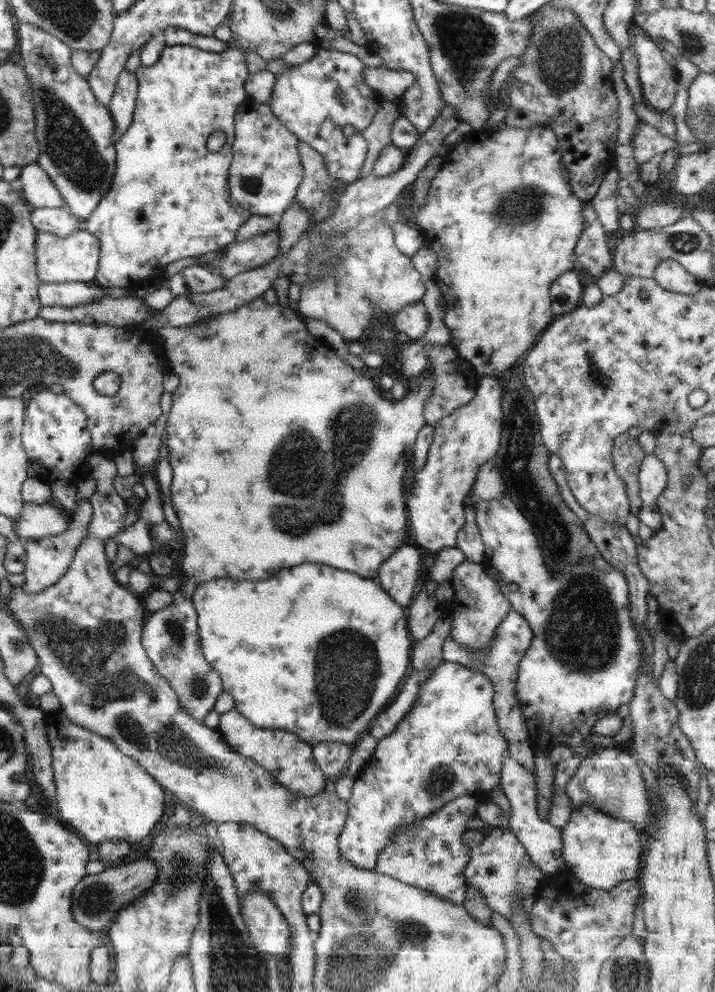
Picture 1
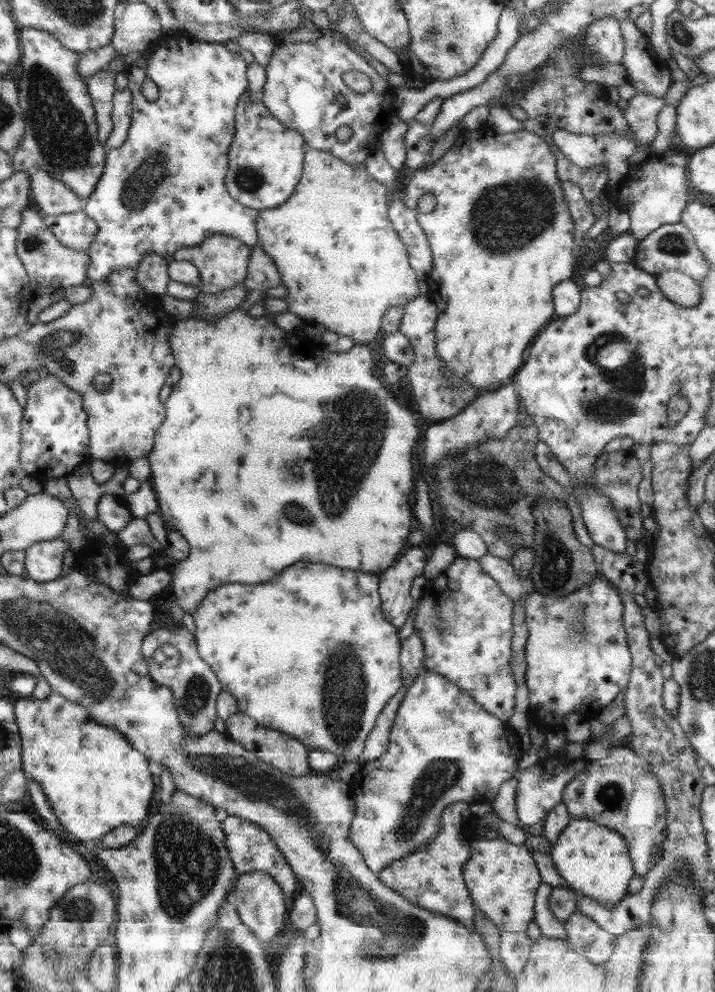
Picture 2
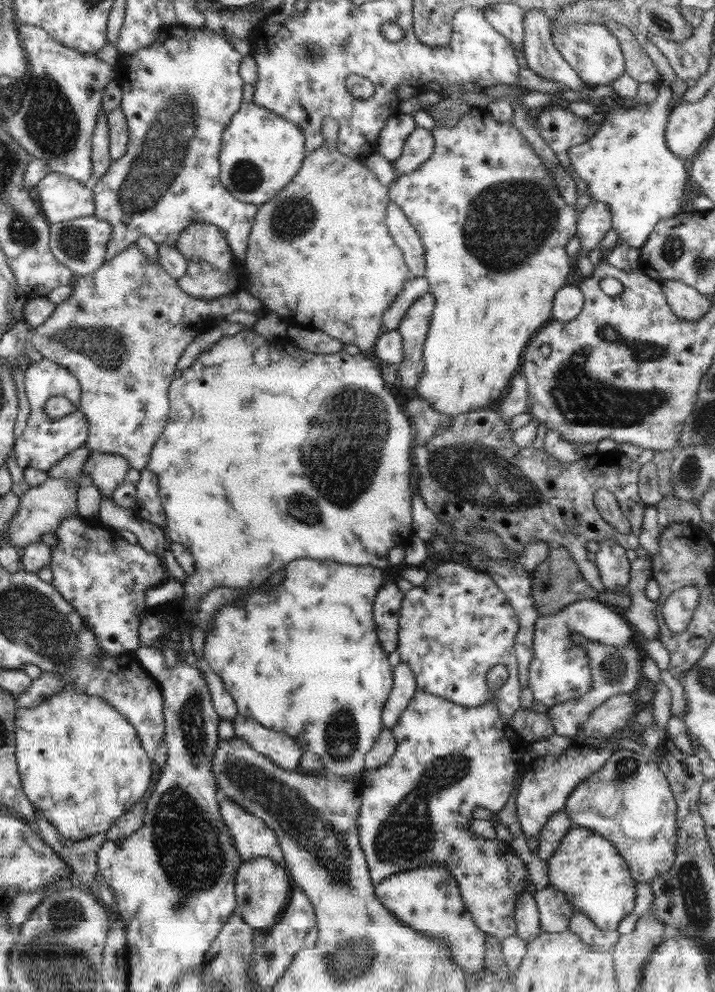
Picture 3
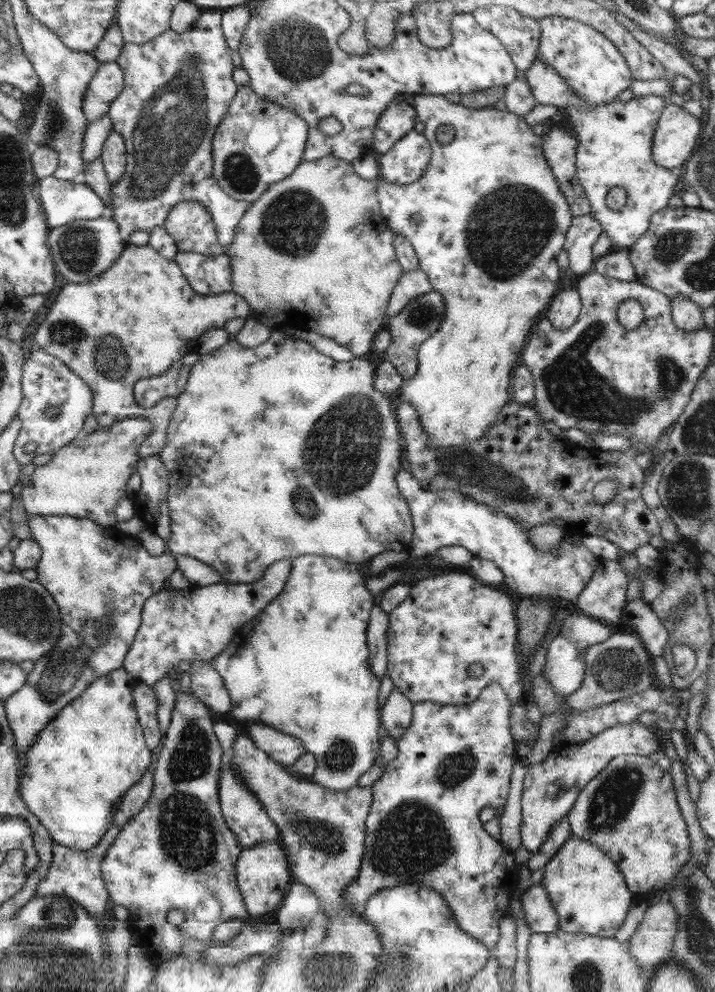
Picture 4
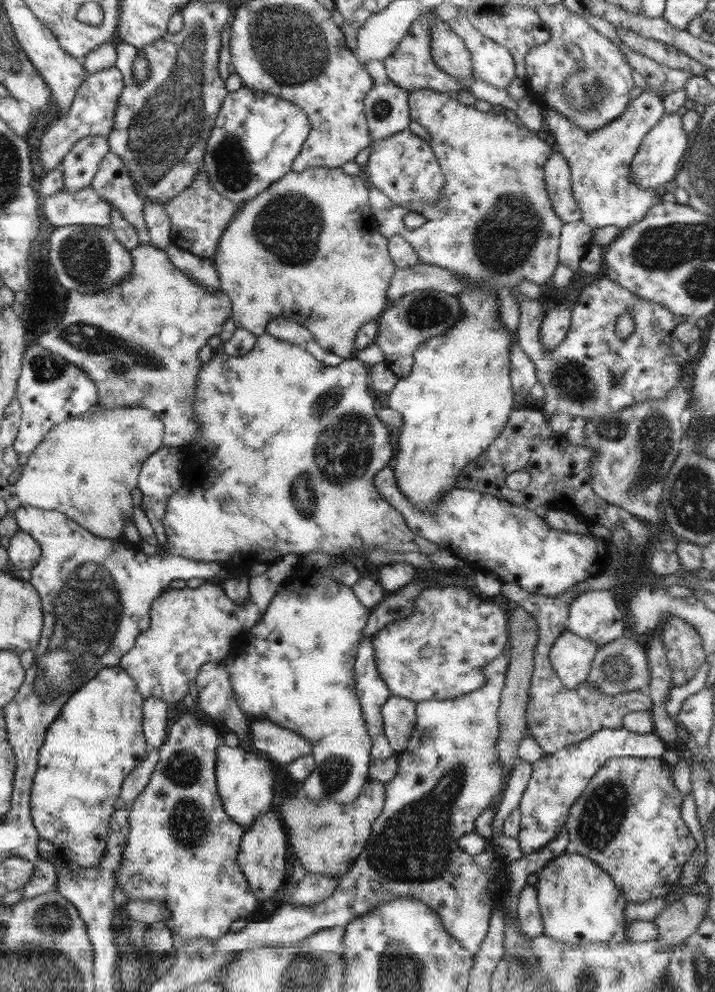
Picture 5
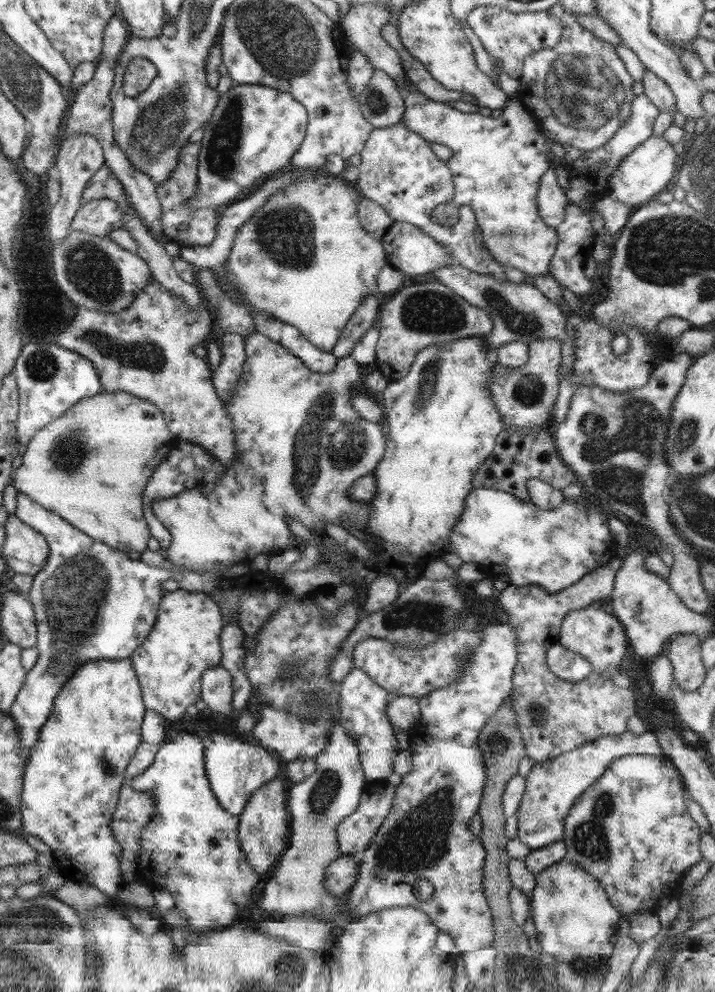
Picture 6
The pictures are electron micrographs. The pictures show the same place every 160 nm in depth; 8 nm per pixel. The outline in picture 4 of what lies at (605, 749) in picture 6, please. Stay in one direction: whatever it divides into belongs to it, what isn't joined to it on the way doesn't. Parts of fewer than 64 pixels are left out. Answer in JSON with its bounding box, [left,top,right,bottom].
[521,720,663,853]

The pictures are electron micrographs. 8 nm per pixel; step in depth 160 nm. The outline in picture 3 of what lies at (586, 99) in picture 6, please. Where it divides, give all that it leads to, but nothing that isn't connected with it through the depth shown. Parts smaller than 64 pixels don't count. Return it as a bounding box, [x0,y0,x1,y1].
[551,22,625,87]

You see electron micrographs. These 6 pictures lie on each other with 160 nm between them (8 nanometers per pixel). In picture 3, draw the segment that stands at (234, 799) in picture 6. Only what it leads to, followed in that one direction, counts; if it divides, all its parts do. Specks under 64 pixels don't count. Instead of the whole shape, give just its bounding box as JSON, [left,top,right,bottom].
[219,797,285,867]

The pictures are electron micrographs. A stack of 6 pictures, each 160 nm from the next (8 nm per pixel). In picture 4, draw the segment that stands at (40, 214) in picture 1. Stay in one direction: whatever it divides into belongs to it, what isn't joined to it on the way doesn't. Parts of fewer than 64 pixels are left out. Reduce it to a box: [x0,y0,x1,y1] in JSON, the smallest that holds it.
[47,215,124,284]

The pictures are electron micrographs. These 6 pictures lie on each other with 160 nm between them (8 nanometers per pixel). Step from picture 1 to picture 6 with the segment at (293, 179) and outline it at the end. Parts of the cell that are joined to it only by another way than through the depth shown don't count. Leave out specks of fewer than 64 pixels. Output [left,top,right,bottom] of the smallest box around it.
[189,81,308,210]

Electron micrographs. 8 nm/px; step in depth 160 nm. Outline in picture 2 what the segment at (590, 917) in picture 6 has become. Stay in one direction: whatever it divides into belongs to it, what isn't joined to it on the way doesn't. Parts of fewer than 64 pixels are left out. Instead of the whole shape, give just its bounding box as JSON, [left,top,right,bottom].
[551,818,635,908]

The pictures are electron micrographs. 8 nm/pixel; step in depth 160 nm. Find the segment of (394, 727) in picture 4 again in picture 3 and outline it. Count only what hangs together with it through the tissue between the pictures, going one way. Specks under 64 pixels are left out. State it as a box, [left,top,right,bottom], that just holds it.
[381,662,417,730]

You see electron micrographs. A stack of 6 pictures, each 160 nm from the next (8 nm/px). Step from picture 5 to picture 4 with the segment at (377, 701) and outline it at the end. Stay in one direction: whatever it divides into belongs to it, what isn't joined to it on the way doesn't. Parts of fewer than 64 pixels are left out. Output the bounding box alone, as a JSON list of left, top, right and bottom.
[368,606,390,679]

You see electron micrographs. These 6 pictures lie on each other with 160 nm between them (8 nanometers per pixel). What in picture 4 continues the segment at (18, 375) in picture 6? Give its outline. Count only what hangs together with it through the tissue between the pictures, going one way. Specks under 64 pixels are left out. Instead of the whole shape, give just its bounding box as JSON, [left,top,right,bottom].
[13,347,92,466]

